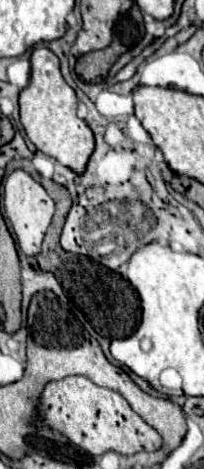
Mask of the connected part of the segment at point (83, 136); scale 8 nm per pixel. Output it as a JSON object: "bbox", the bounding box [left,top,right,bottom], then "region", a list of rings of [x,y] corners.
{"bbox":[20,47,94,175],"region":[[[42,47],[34,49],[30,61],[32,61],[30,85],[20,93],[20,121],[26,129],[26,135],[36,145],[38,151],[54,157],[62,165],[70,167],[74,173],[82,175],[94,151],[94,133],[88,127],[88,123],[78,119],[76,115],[78,97],[60,75],[58,57],[50,49]]]}

